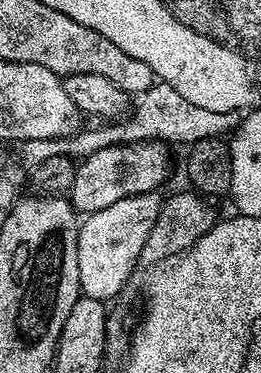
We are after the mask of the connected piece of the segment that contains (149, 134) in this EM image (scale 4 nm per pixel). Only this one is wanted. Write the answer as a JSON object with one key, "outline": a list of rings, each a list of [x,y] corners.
{"outline":[[[154,82],[147,91],[140,93],[138,100],[141,101],[138,104],[136,101],[127,124],[105,122],[97,126],[101,128],[82,127],[76,136],[67,136],[63,140],[42,140],[39,144],[40,155],[42,157],[67,155],[70,158],[84,158],[117,144],[133,144],[142,140],[157,140],[168,142],[173,146],[175,144],[188,146],[203,138],[224,137],[232,133],[233,129],[241,123],[242,118],[241,112],[203,110],[199,106],[194,106],[192,102],[187,102],[187,98],[183,98],[183,94],[179,94],[179,90],[175,90],[170,84],[160,82]]]}

